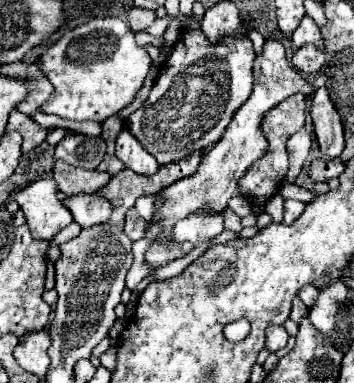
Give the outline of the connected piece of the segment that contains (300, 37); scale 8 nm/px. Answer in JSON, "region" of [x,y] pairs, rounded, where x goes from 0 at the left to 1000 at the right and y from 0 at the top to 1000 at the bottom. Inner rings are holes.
{"region":[[[859,42],[853,57],[847,57],[847,68],[825,89],[825,115],[847,125],[847,120],[876,115],[876,110],[893,115],[893,120],[904,120],[910,115],[910,89],[904,89],[904,73],[887,63],[887,52],[870,47],[870,42]]]}

